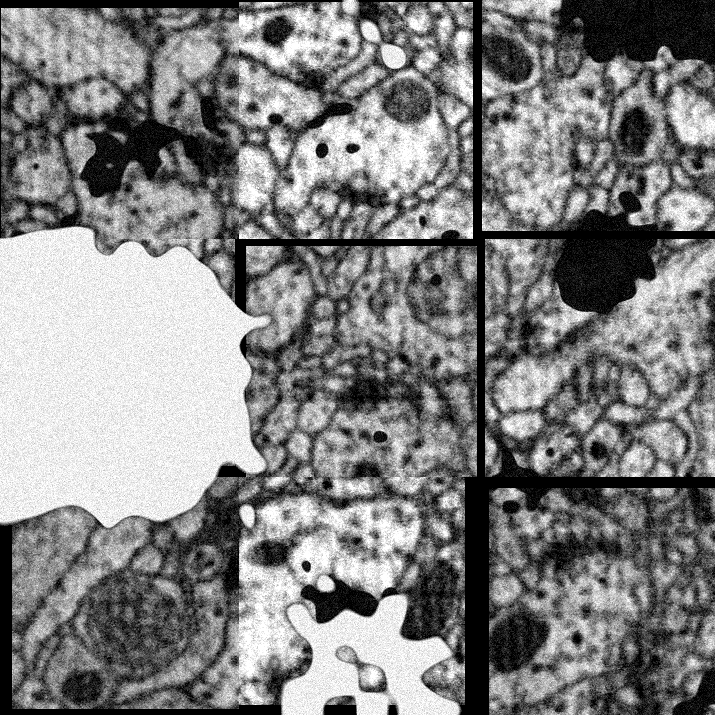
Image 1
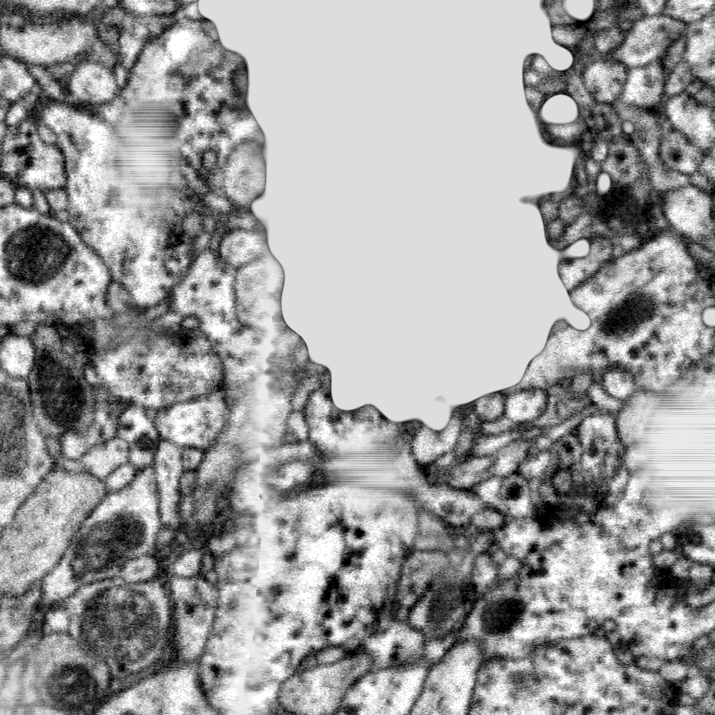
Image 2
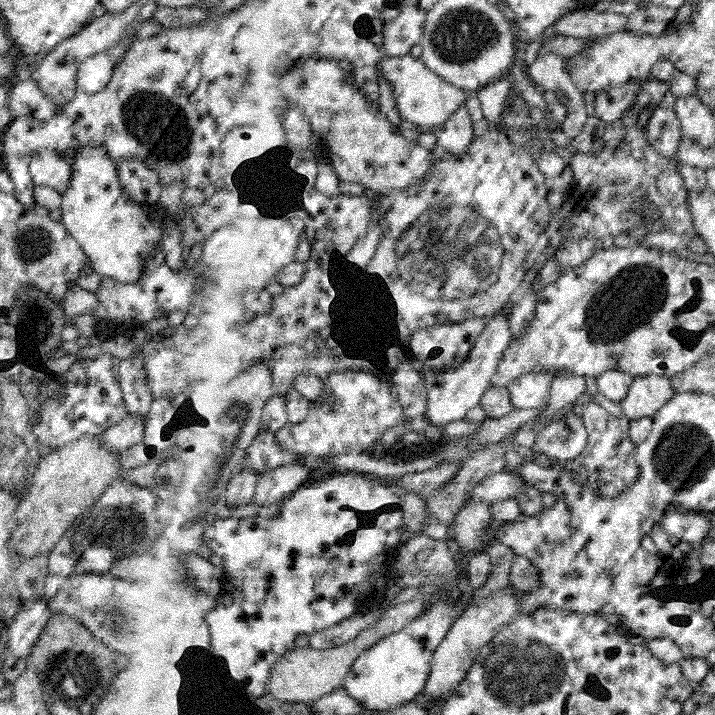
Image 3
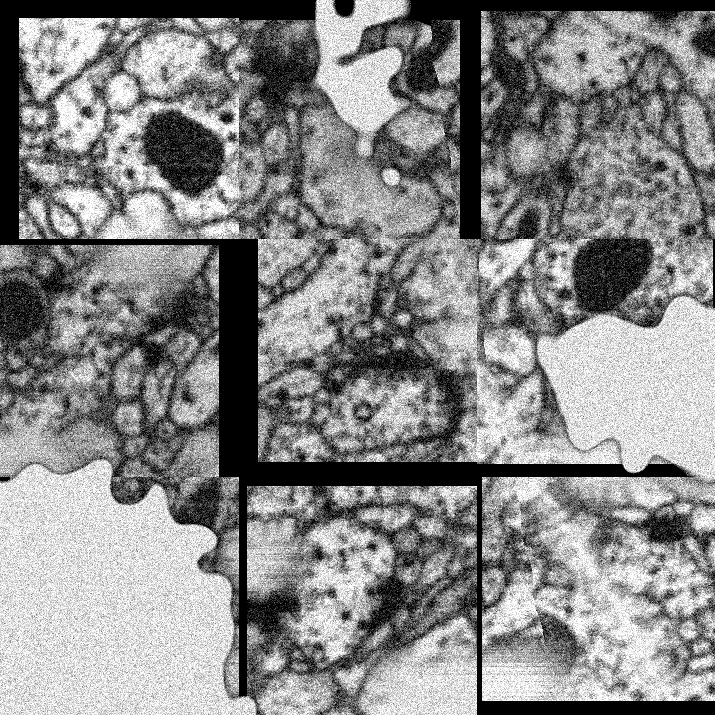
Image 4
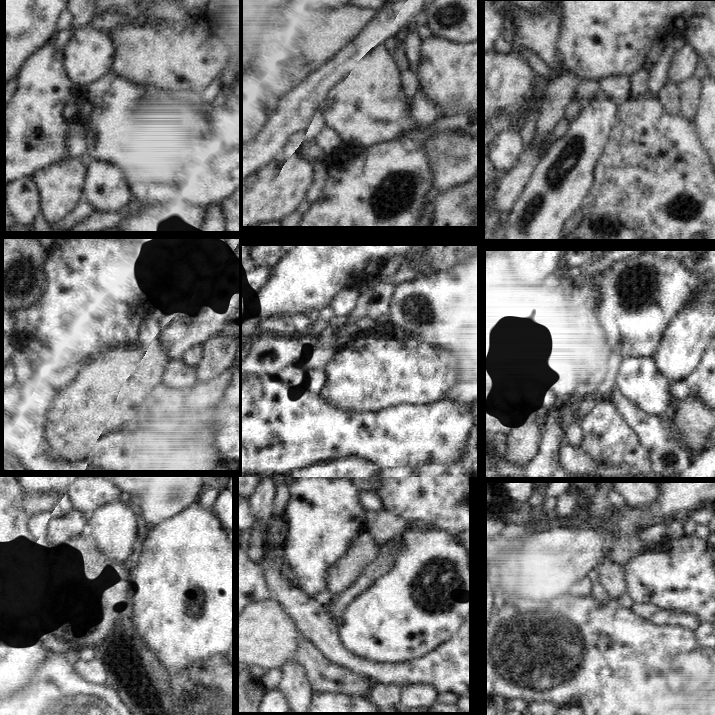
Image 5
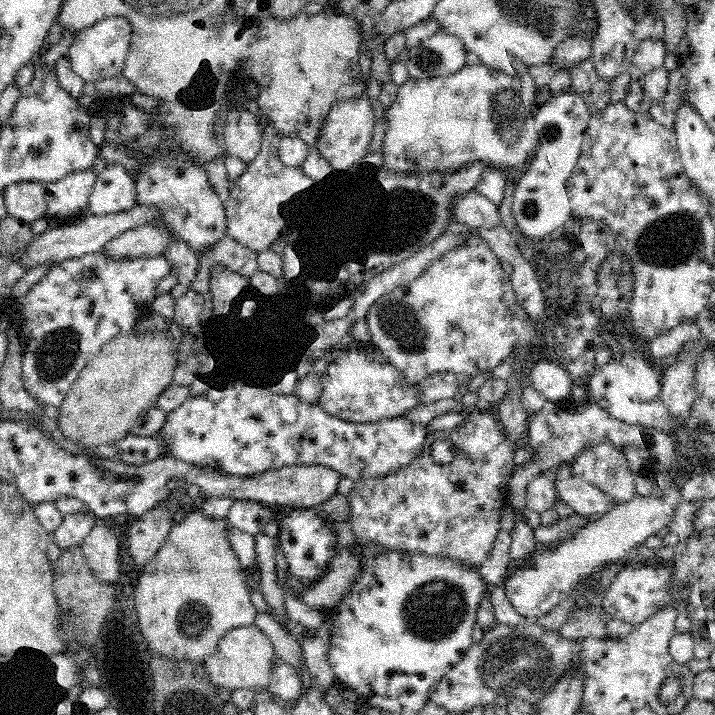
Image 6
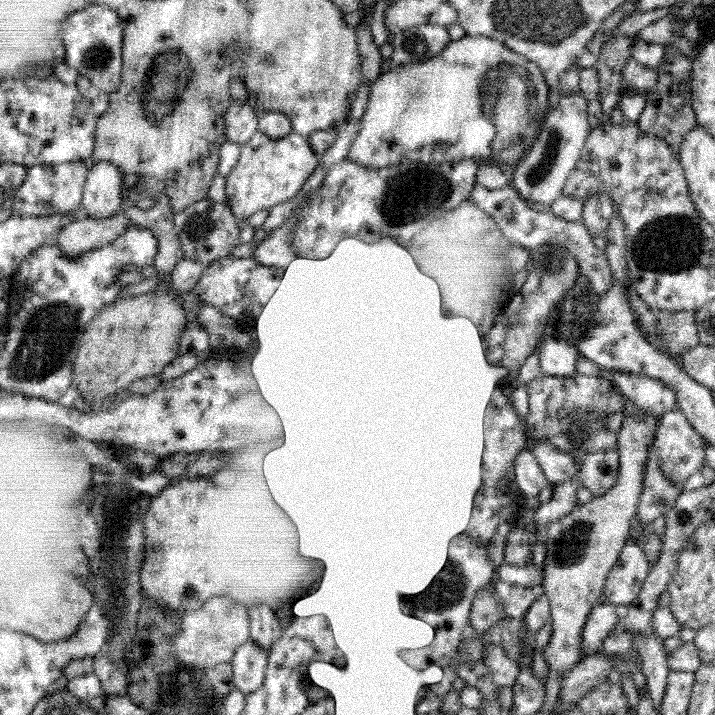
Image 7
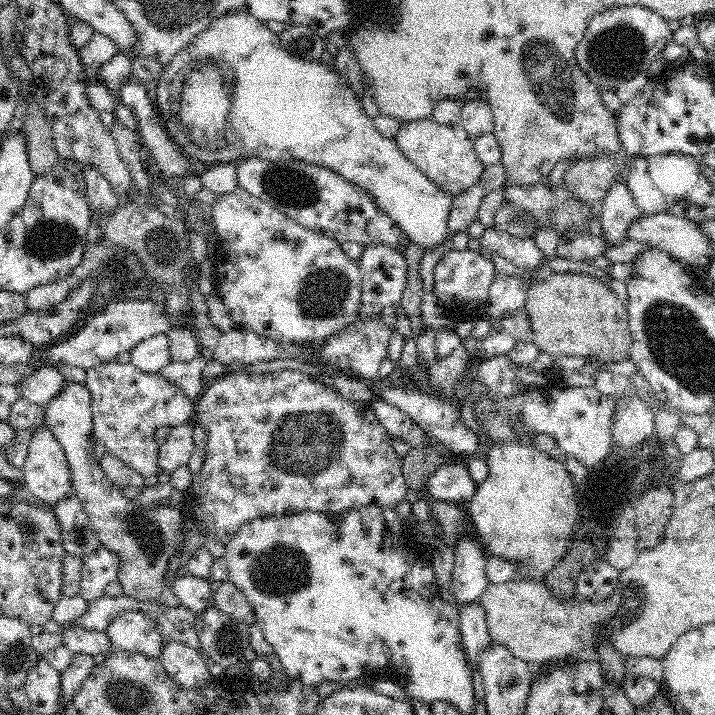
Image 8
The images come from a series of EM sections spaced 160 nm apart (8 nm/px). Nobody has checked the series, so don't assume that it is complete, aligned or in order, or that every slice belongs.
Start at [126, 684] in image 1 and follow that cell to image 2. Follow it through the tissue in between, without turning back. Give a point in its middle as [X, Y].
[194, 598]

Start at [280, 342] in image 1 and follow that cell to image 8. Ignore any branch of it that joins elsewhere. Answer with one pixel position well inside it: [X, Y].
[444, 155]

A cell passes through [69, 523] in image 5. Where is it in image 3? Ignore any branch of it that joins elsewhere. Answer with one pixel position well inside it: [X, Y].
[30, 625]

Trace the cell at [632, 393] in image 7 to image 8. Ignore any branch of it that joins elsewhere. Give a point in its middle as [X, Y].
[42, 384]

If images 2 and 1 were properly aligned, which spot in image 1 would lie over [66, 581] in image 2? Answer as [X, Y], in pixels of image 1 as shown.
[77, 567]

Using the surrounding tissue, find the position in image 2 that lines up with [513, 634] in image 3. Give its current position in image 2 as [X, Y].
[511, 637]

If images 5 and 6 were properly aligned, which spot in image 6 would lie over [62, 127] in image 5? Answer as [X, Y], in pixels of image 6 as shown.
[73, 129]

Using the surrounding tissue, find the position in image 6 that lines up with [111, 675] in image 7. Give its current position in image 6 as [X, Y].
[115, 688]

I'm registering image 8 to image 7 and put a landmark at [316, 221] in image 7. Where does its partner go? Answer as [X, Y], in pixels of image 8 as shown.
[398, 221]

